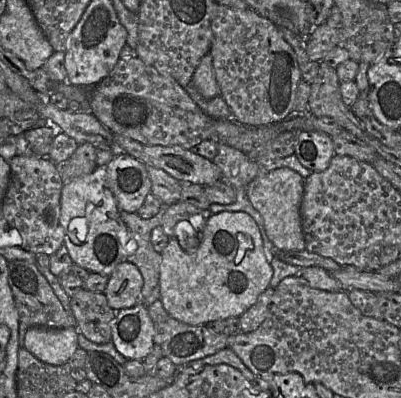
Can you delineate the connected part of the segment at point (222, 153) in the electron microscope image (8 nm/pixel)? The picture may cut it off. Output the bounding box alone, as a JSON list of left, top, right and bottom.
[208,143,275,253]

